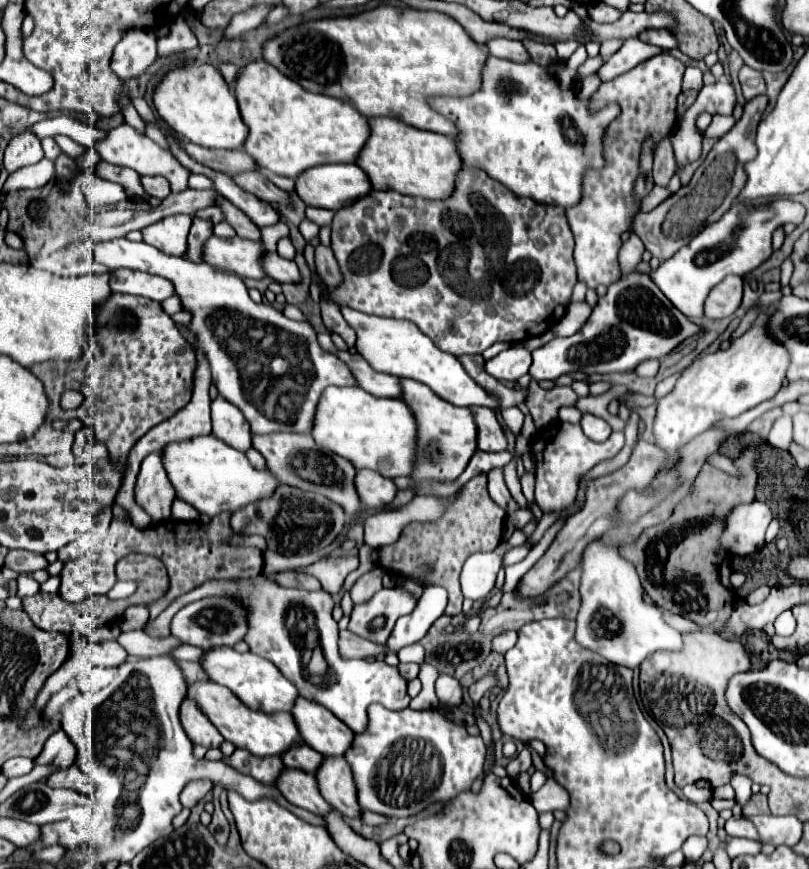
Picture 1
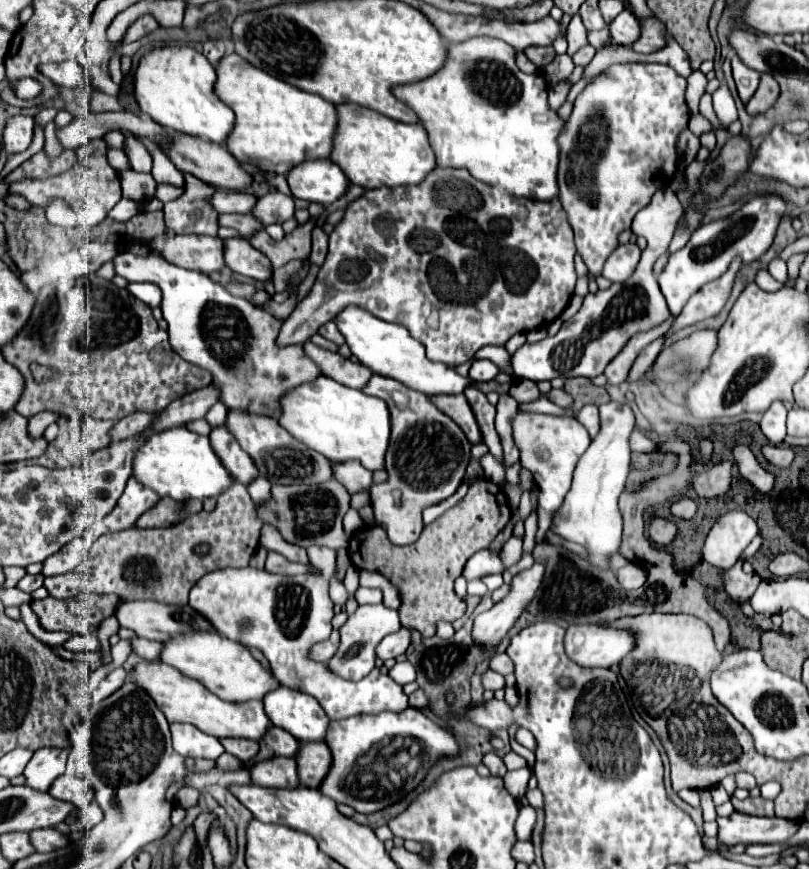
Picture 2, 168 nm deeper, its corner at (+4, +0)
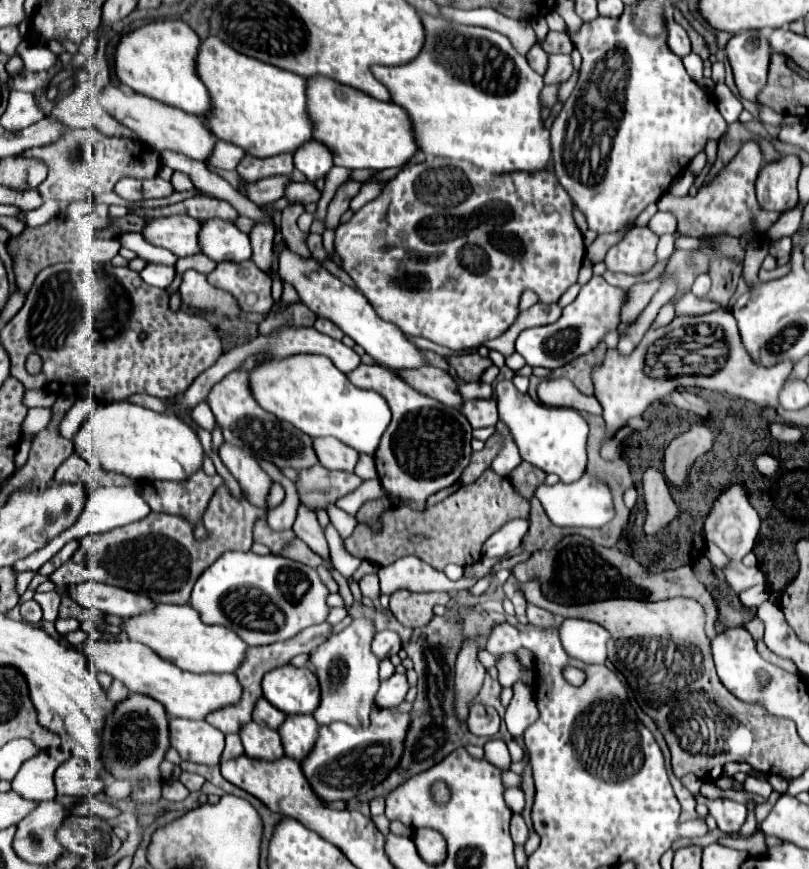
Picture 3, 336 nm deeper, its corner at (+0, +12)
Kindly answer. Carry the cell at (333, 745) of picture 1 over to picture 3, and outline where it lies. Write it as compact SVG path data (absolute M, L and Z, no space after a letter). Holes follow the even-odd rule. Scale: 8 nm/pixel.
M284 665L268 671L262 679L264 697L282 713L312 713L320 701L316 675L306 667Z

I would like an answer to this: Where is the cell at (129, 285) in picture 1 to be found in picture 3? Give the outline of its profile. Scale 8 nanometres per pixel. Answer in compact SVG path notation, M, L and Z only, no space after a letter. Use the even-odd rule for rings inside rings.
M148 263L142 271L140 271L140 277L152 285L152 287L160 287L160 289L166 289L172 279L174 279L176 271L174 267L168 267L168 265L160 265L160 263Z

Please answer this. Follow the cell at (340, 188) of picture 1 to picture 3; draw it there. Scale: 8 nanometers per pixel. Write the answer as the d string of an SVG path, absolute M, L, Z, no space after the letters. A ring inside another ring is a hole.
M312 139L294 151L294 167L302 171L308 181L316 181L322 175L328 175L332 167L332 155L320 141Z

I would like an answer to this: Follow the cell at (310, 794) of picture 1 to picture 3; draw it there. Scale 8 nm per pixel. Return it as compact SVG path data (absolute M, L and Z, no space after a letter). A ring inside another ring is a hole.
M250 721L238 731L238 735L242 739L244 753L248 757L272 761L272 759L278 759L284 755L280 735L274 729L268 729L268 727L262 727L262 725Z

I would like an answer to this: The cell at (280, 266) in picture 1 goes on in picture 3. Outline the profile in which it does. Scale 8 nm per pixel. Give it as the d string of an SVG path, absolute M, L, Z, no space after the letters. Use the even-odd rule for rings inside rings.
M200 221L200 251L214 261L248 261L252 257L250 239L230 221Z

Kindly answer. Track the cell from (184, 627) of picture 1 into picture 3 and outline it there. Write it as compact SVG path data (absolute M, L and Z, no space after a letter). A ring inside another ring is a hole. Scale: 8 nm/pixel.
M98 581L66 585L66 595L86 609L112 613L118 617L134 617L154 607L154 603L148 601L148 597L144 595L114 587L114 585L98 583Z

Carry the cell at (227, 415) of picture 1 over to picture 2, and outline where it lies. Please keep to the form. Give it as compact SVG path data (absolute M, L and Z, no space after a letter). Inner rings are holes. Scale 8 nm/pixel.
M224 423L212 429L210 441L212 441L212 447L216 449L216 453L220 453L220 459L224 461L224 465L228 465L228 469L232 469L232 473L236 473L238 483L248 485L258 475L254 461L250 459L250 455L246 451L242 451L242 447L238 445L238 441L232 437L232 433L228 431L228 427Z

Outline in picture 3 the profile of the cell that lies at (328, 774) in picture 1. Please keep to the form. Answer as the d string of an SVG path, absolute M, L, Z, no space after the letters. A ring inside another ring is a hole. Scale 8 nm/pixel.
M286 715L278 733L284 745L284 755L302 761L316 743L318 725L312 715Z

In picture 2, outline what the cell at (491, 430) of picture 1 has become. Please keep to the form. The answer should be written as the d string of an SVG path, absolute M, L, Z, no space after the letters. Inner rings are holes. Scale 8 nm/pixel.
M464 395L432 397L432 401L436 401L436 405L440 405L440 409L444 409L444 413L448 413L448 417L452 417L464 429L464 433L472 445L482 443L482 431L478 427L478 421L472 413L470 403Z

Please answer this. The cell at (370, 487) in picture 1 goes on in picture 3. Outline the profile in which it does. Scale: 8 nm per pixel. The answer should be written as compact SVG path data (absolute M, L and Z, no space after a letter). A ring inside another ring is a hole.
M316 437L312 439L312 445L320 465L324 465L326 469L354 471L354 465L358 461L358 451L344 445L336 437Z

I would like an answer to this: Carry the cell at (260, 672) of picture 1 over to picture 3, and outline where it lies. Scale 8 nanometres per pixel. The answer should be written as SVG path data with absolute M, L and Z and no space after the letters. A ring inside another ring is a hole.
M158 603L154 609L146 613L124 619L120 629L130 637L130 641L144 643L162 659L192 673L234 673L242 665L246 653L246 645L244 641L240 641L240 637L236 637L236 633L224 629L222 625L202 623L200 615L188 603L186 605Z

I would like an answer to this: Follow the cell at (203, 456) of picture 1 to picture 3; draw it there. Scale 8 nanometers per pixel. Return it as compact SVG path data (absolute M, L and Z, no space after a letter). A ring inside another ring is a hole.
M130 401L98 405L74 437L74 449L88 461L98 461L104 471L122 473L132 479L178 481L202 467L204 449L188 423L174 413L156 413Z

